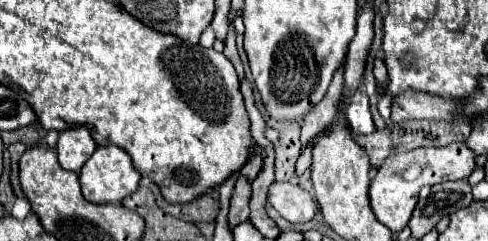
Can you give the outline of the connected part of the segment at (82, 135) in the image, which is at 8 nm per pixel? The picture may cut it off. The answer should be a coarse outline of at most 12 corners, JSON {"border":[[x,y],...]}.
{"border":[[87,127],[59,133],[55,151],[63,169],[77,173],[97,143]]}

